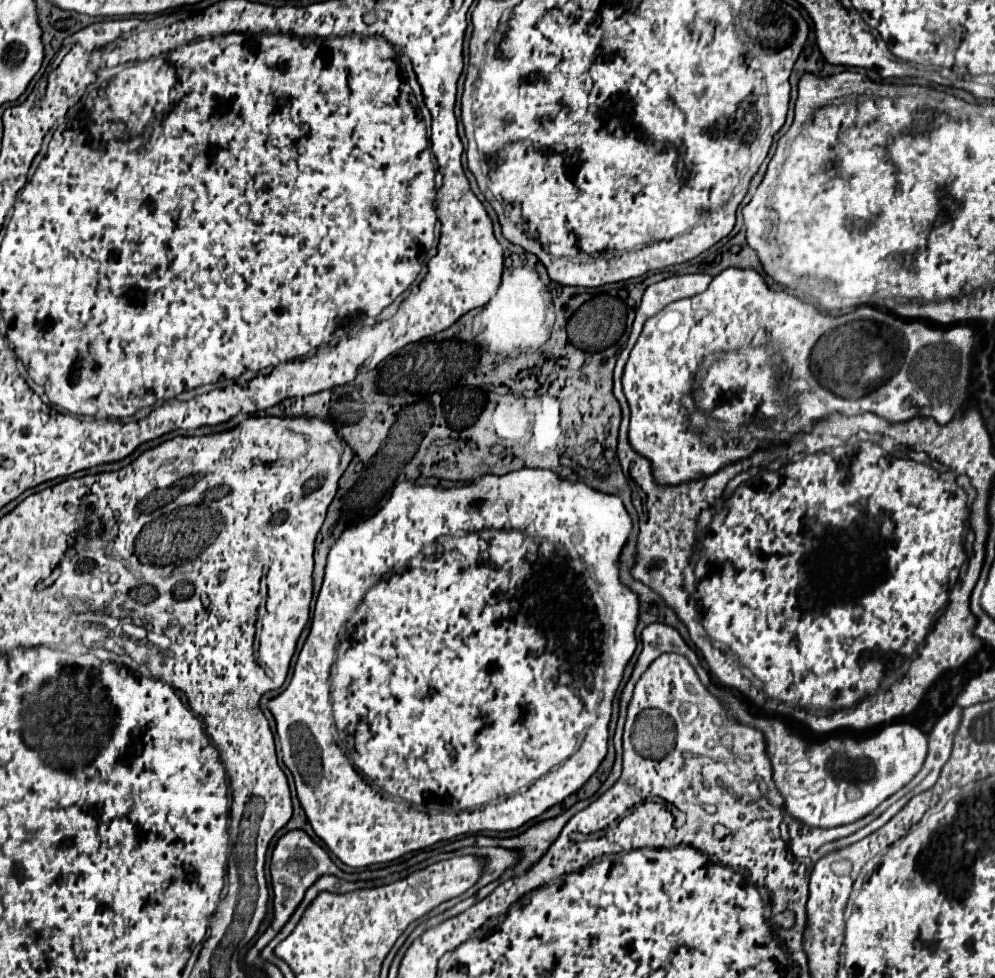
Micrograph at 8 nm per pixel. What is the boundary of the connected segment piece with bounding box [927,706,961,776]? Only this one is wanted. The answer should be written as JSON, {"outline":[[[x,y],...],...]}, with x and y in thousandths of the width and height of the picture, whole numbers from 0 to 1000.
{"outline":[[[956,724],[950,732],[944,734],[944,738],[934,748],[934,765],[940,769],[940,781],[938,787],[932,793],[944,793],[948,781],[952,779],[956,765],[958,765],[958,753],[962,748],[962,740],[966,736],[966,724]]]}

